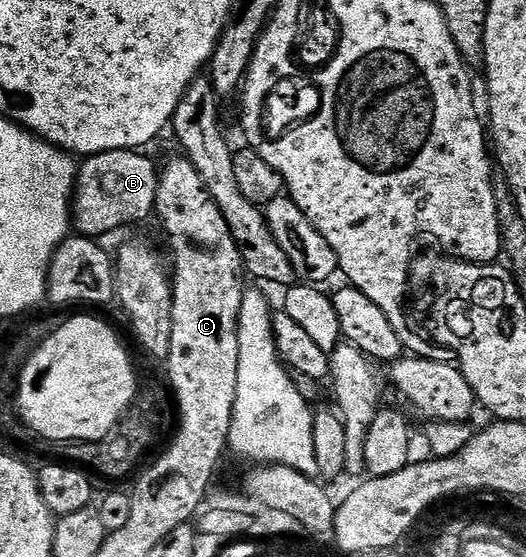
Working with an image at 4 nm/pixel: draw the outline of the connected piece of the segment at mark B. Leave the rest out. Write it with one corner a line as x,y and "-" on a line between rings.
113,150
112,152
100,152
99,154
91,154
85,159
86,163
81,163
74,187
74,197
72,199
72,226
81,237
93,238
95,240
102,240
105,234
114,234
121,226
134,226
137,222
142,222
146,217
155,213
154,205
156,204
156,192
158,191
158,175
160,173
159,167
154,167
154,162
150,158
145,158
145,153
136,150

